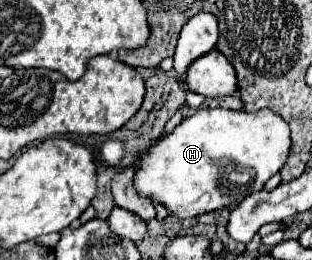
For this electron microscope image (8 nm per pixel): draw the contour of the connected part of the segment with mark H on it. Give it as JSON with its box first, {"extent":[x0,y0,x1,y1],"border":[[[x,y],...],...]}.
{"extent":[135,108,291,218],"border":[[[199,108],[191,118],[183,120],[173,134],[159,138],[149,144],[147,156],[137,160],[139,170],[135,174],[135,188],[141,196],[149,196],[155,202],[165,204],[165,208],[179,218],[193,218],[207,214],[225,206],[243,202],[253,192],[263,190],[265,182],[281,170],[291,148],[291,136],[287,122],[273,110],[245,112],[245,110],[225,110],[225,108]]]}

